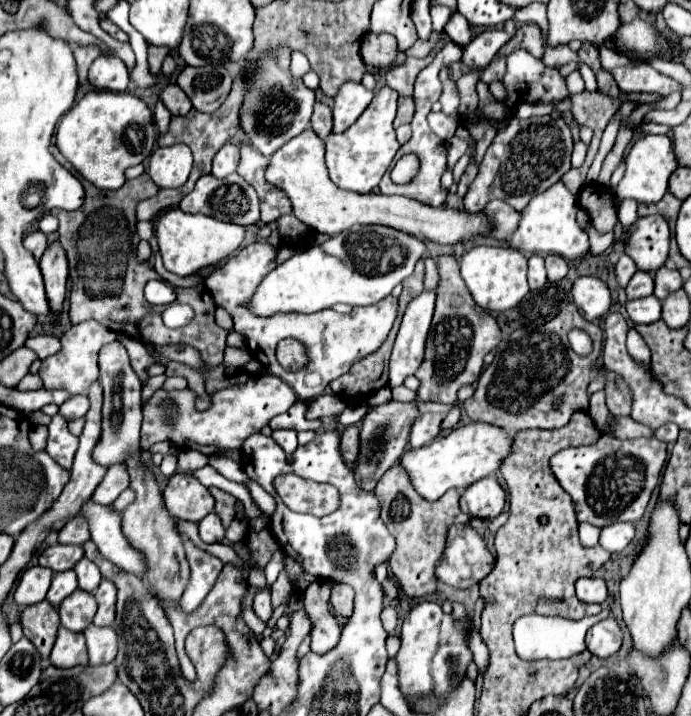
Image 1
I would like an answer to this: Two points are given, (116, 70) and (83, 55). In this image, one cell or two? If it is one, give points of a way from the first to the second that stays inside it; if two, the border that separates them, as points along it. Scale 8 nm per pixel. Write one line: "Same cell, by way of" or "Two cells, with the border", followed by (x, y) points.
Two cells, with the border (87, 82), (87, 76), (90, 67), (92, 66), (92, 63), (101, 54)

